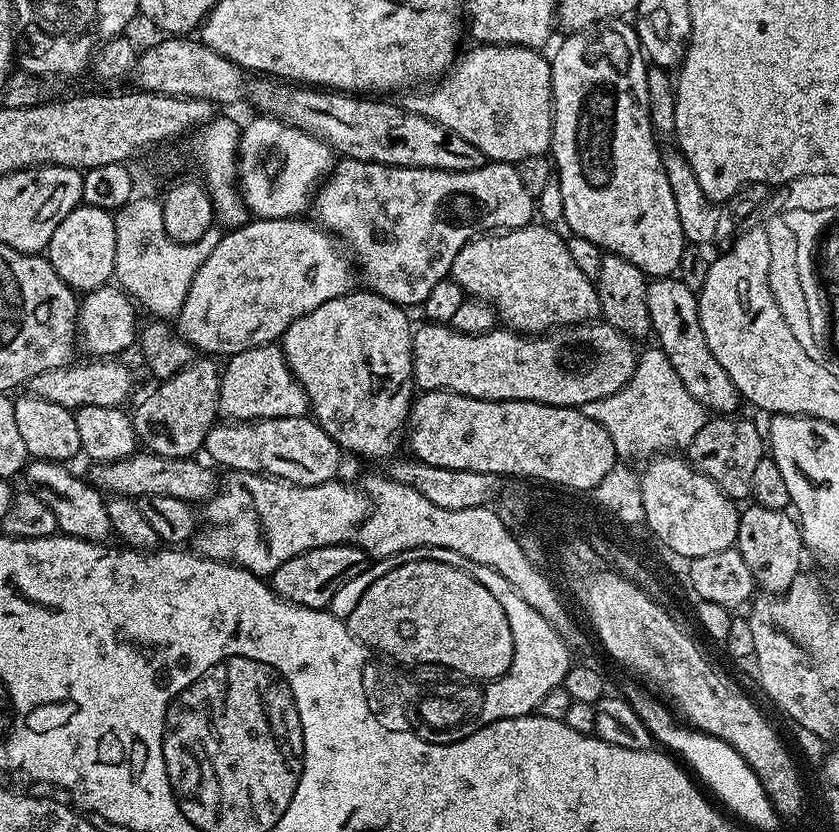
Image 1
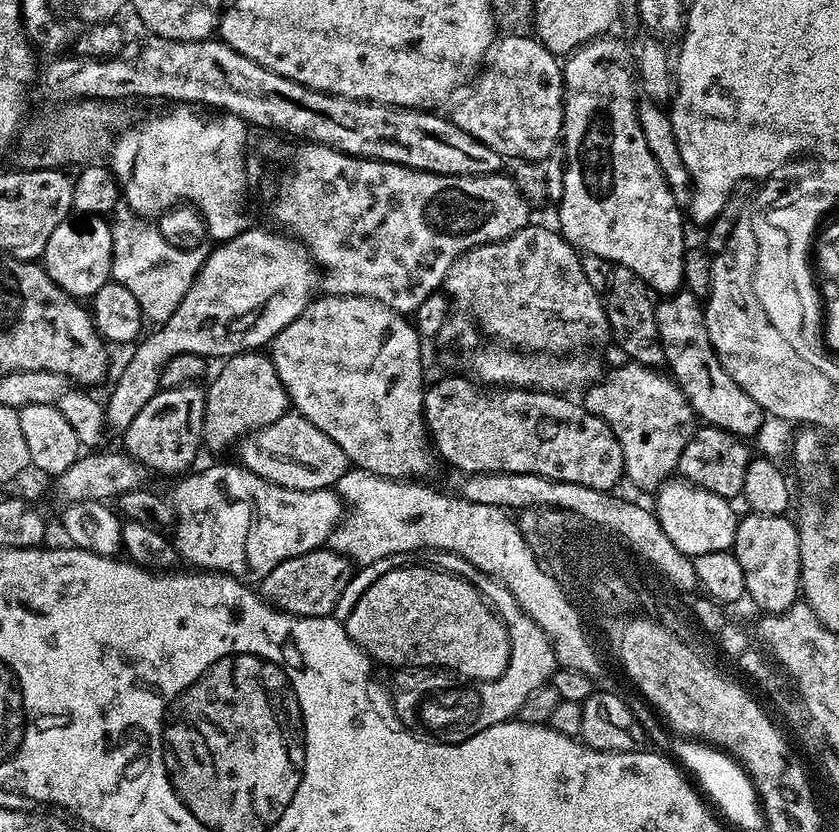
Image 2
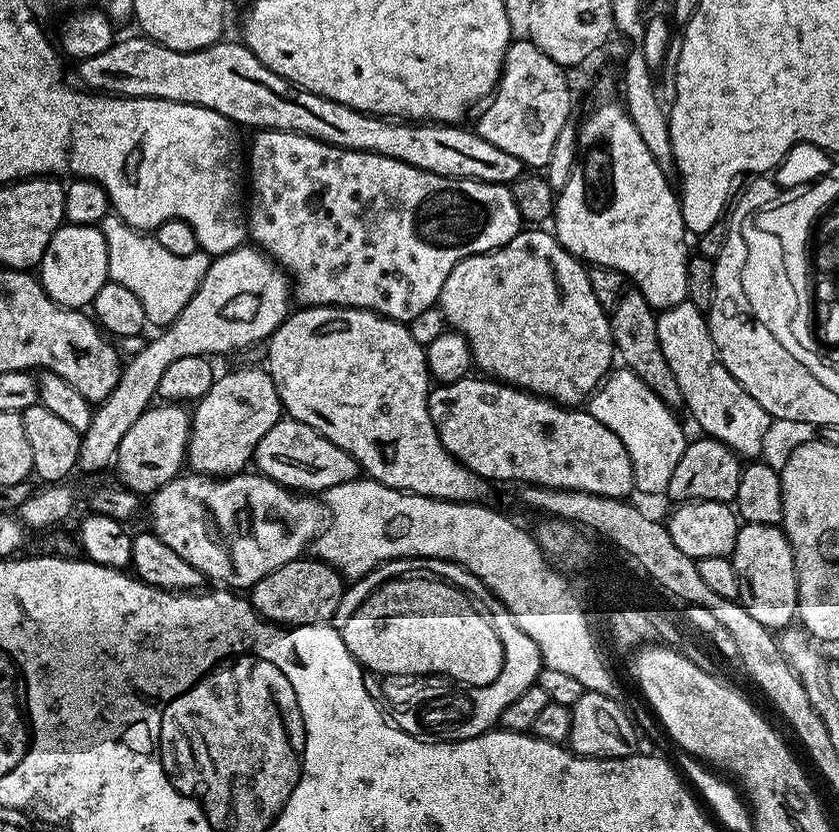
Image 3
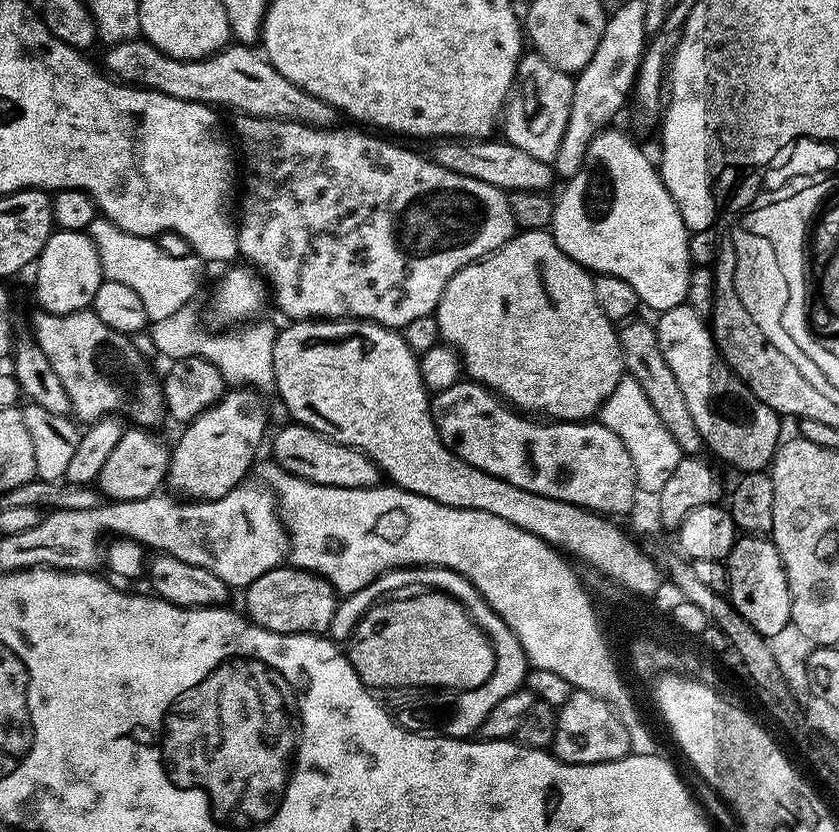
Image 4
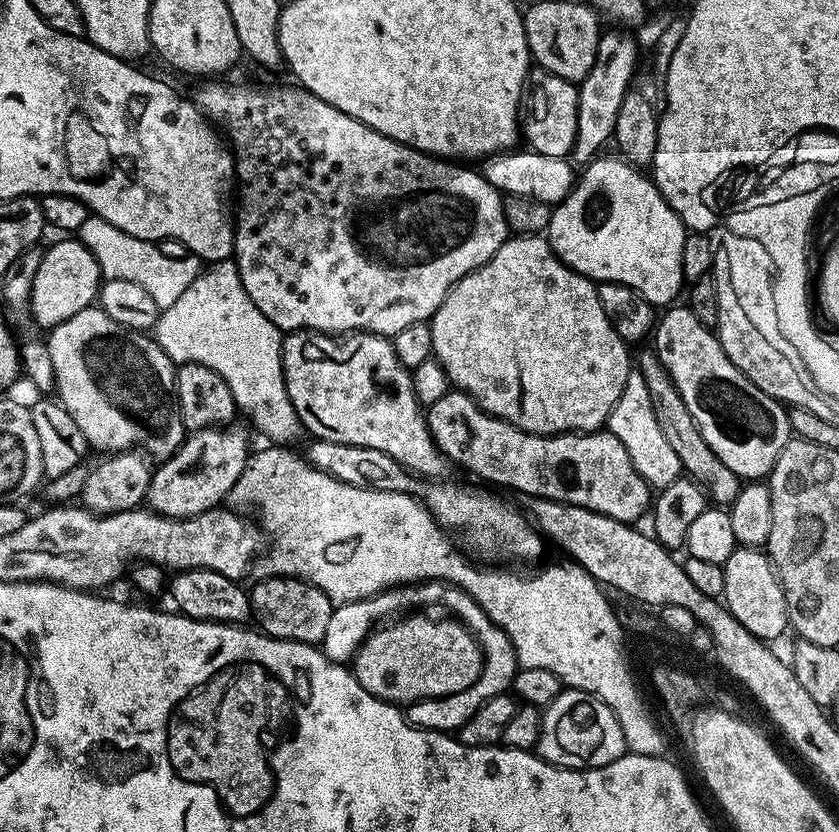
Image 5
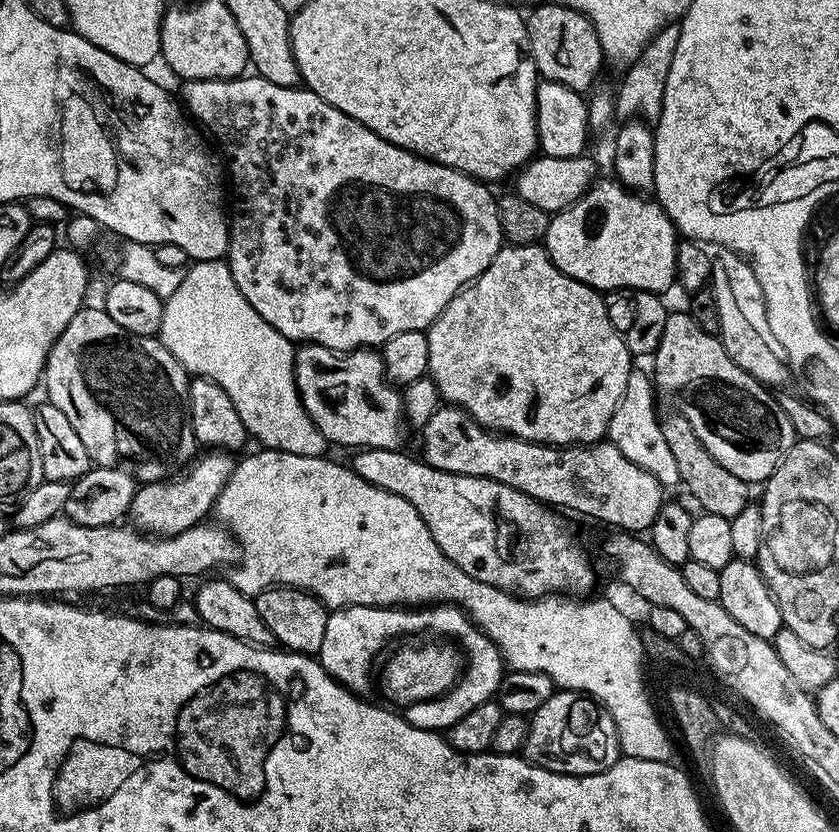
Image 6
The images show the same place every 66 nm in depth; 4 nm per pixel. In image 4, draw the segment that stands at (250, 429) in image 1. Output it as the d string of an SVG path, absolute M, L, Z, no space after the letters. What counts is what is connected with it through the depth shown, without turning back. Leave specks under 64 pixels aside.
M288 422L288 425L273 438L271 459L290 474L322 486L374 488L382 480L380 468L365 452L328 440L319 436L313 428L295 422Z

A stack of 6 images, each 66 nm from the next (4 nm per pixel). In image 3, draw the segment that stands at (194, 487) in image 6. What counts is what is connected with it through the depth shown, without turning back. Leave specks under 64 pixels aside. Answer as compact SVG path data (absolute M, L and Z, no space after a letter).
M263 367L236 368L233 372L223 373L221 371L217 375L216 381L210 386L208 393L201 400L195 401L190 415L192 429L188 439L187 467L197 476L223 478L235 476L245 471L253 463L258 442L262 442L262 438L266 434L266 430L270 430L270 426L274 426L282 419L282 409L278 390L268 371Z

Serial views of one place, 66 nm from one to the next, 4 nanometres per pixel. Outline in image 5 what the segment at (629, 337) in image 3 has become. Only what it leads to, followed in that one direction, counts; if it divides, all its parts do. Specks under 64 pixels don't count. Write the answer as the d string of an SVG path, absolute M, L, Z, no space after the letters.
M648 350L641 354L638 371L650 390L650 406L654 406L654 418L658 418L658 426L662 429L666 442L670 442L674 454L678 454L683 475L693 480L713 505L732 505L739 496L742 481L734 474L734 470L730 470L730 466L726 466L726 462L722 462L722 458L718 458L718 454L714 454L714 450L710 450L706 438L702 438L698 430L698 422L694 422L694 414L686 410L686 402L682 402L678 386L674 386L670 374L656 357L655 351Z

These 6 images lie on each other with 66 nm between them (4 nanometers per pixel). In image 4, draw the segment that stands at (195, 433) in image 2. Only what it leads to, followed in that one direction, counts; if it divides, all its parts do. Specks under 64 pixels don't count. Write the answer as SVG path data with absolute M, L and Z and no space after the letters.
M139 426L129 427L122 434L118 446L106 458L106 466L102 466L98 487L101 497L109 501L137 500L157 495L168 479L168 463L172 457L169 441L156 436L155 431Z

